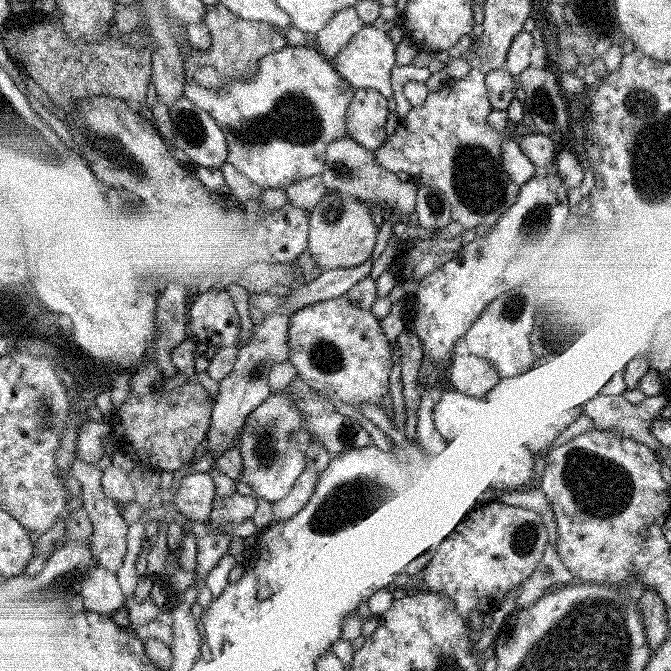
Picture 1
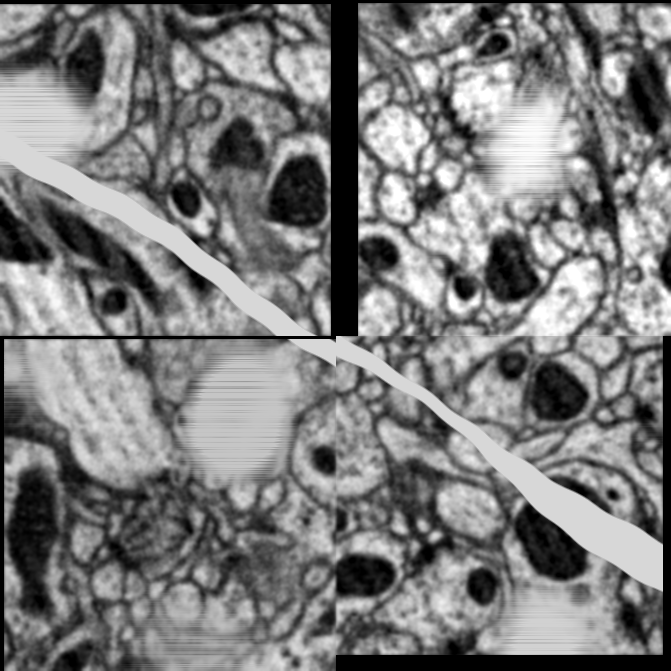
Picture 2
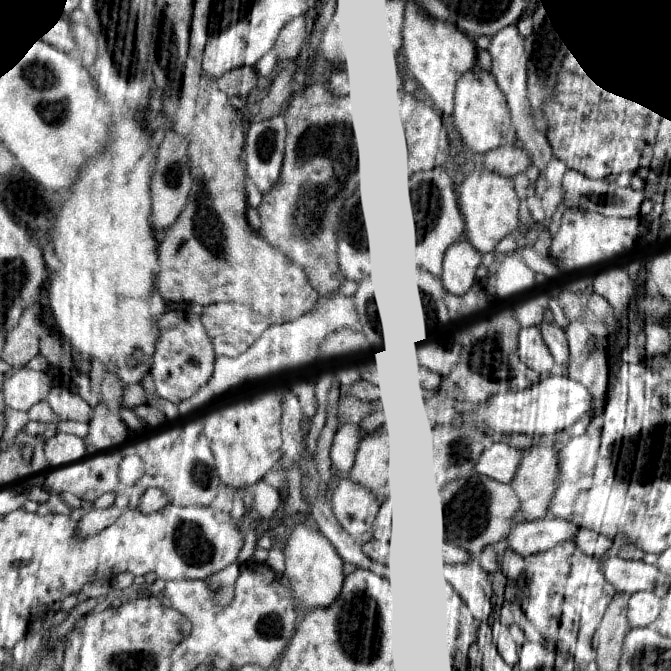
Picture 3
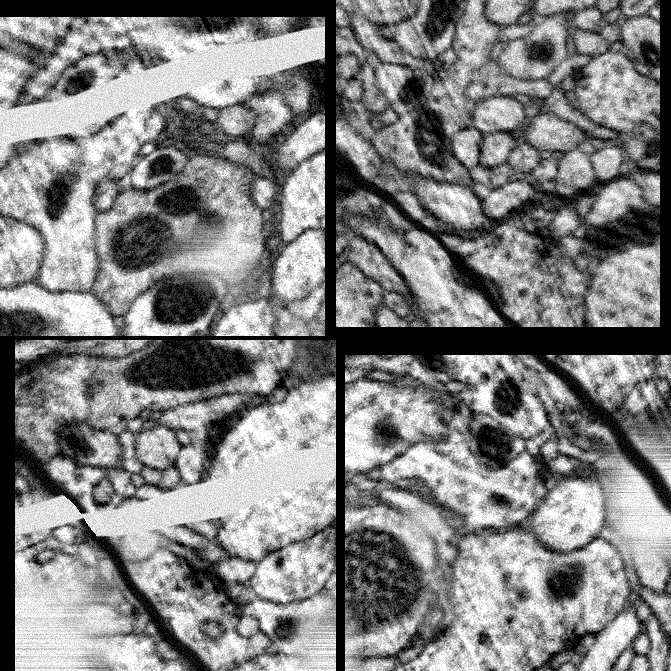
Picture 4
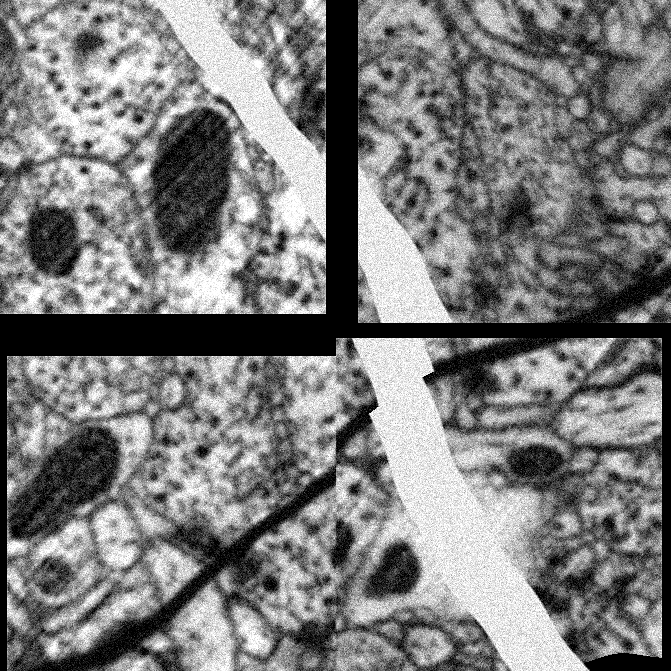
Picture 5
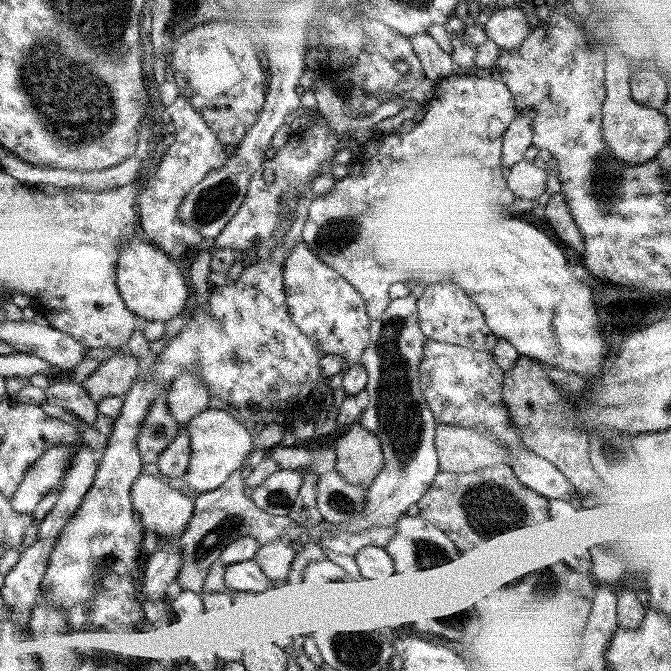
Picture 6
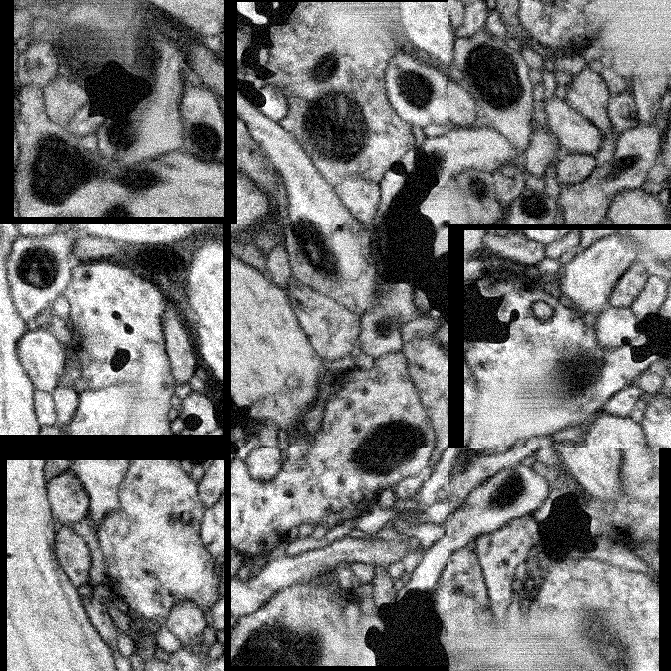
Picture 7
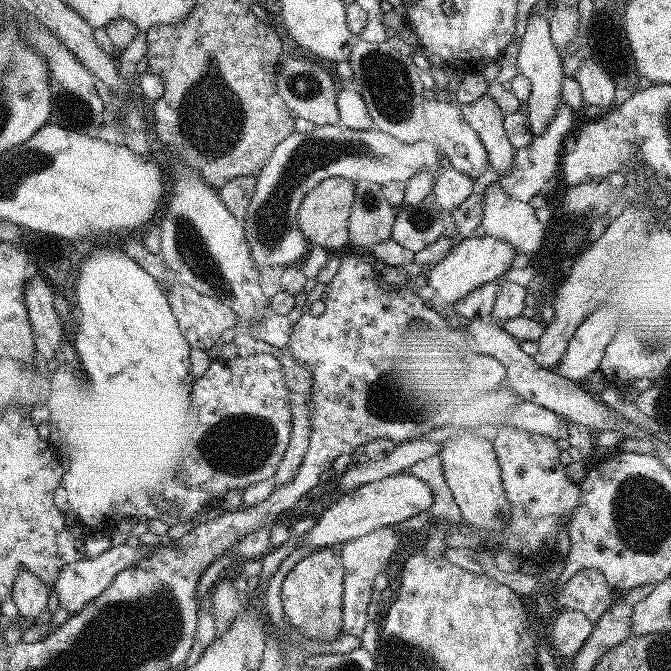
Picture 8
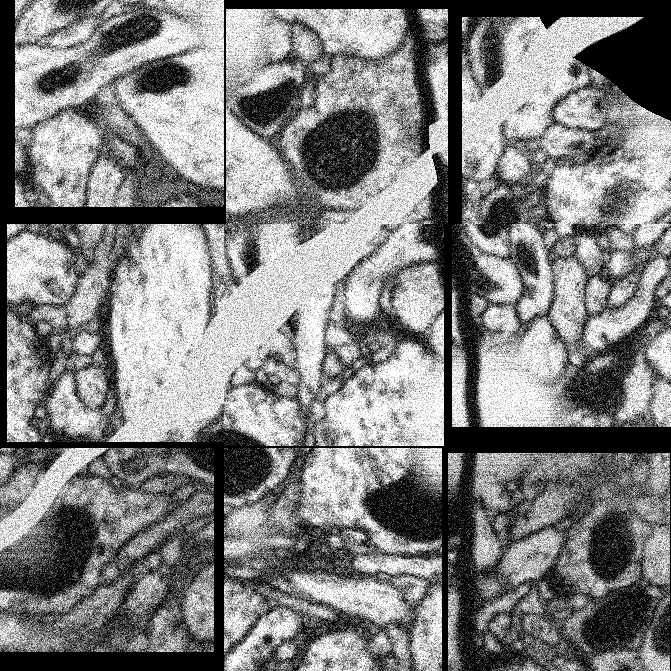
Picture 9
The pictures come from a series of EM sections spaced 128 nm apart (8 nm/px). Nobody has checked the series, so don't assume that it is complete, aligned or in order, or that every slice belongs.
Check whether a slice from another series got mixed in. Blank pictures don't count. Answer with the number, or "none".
5

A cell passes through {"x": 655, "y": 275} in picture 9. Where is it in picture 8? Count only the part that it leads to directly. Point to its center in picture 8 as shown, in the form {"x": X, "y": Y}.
{"x": 533, "y": 166}

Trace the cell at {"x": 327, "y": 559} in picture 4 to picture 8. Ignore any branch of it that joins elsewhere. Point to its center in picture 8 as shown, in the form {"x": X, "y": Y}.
{"x": 202, "y": 321}

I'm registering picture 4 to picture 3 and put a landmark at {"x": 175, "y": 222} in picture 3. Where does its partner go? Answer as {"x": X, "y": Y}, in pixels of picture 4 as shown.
{"x": 50, "y": 148}

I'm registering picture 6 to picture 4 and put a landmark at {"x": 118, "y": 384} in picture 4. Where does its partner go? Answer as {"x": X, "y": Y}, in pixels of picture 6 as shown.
{"x": 586, "y": 131}

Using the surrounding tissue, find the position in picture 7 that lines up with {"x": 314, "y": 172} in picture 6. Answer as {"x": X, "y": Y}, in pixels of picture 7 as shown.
{"x": 409, "y": 495}

